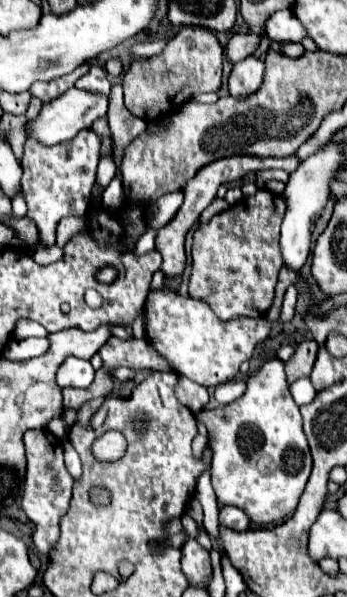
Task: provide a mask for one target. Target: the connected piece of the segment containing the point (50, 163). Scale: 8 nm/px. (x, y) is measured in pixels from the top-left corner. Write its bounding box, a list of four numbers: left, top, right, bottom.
[21,129,101,247]

